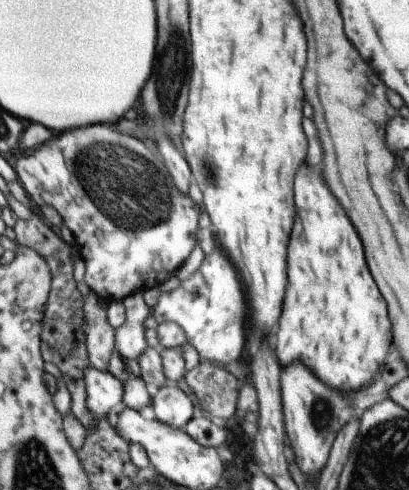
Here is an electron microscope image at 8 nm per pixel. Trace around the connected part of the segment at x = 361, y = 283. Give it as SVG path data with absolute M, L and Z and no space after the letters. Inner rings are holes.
M300 165L294 175L294 205L294 225L286 249L286 307L282 307L282 323L278 323L276 343L272 341L276 347L275 356L281 367L292 361L300 361L310 367L310 371L314 371L322 383L338 391L354 391L372 381L388 353L392 335L386 303L364 263L362 243L350 219L342 211L336 197L330 195L322 177L308 165Z

